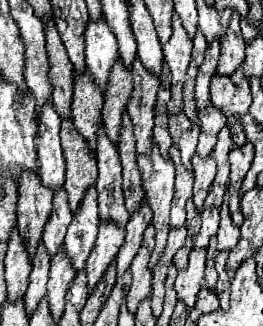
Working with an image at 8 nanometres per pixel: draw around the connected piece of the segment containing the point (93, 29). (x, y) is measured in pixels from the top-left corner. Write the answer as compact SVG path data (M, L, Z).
M102 16L98 20L88 18L86 30L84 30L84 42L86 42L86 48L84 48L86 66L94 74L102 90L106 90L110 68L118 58L118 44L116 44L114 32L110 30L110 26L106 26L106 20Z

